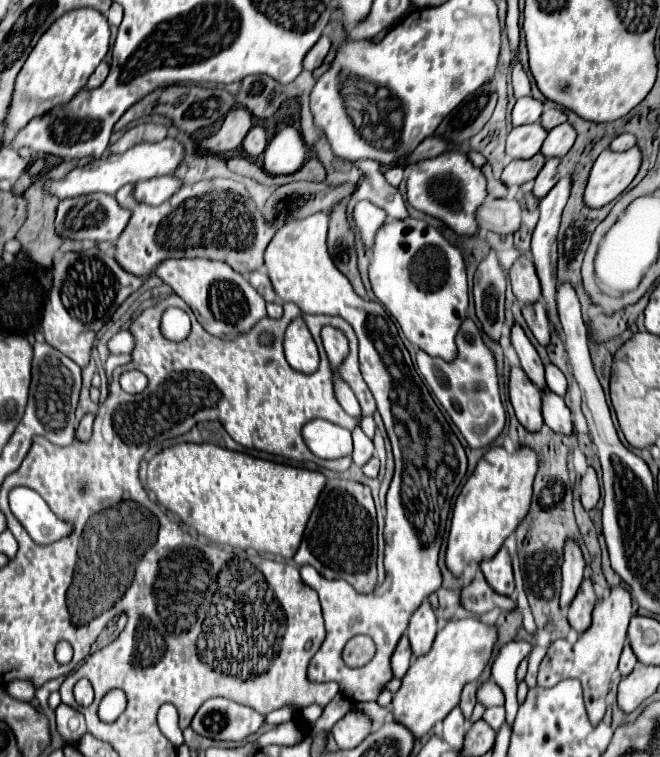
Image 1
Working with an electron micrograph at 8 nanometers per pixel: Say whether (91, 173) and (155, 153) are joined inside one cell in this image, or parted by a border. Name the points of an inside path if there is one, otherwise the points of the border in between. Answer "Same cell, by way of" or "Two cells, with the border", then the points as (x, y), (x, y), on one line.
Same cell, by way of (123, 165)

